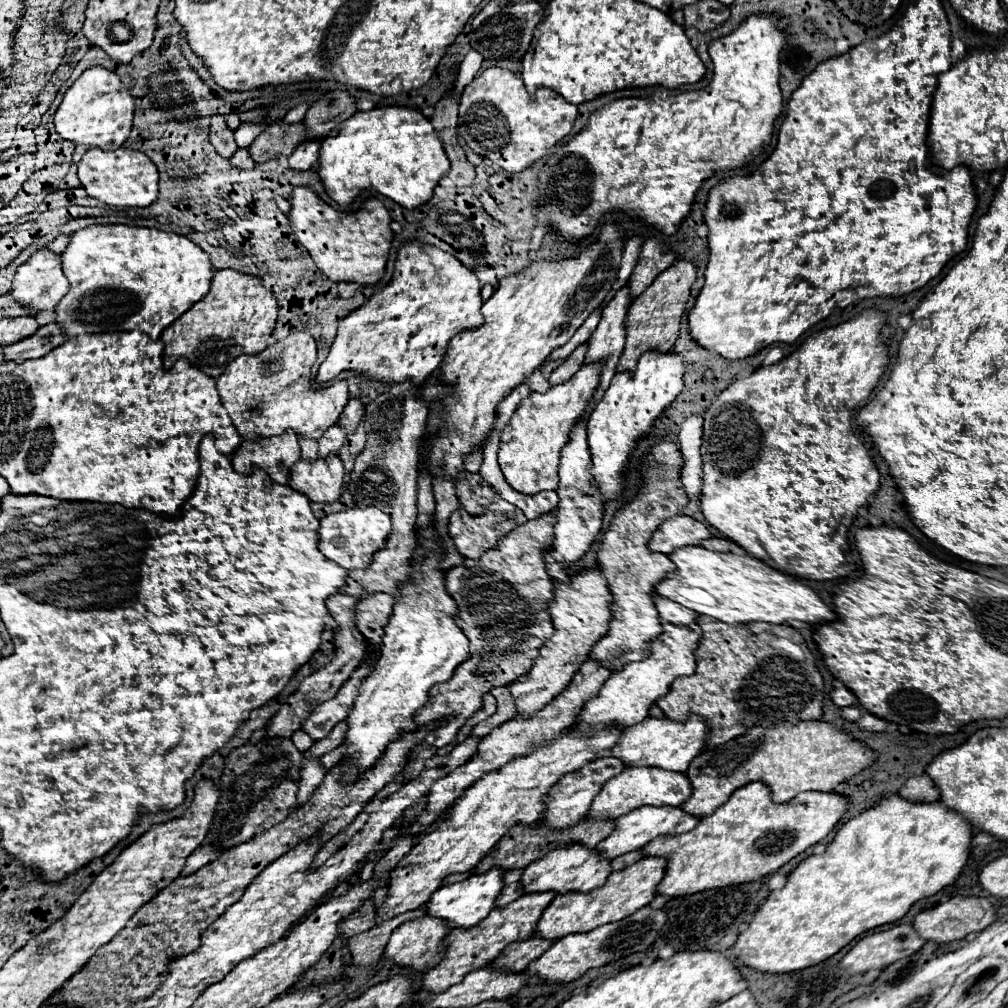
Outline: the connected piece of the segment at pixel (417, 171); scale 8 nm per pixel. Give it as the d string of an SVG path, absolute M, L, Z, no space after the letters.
M382 106L356 112L322 140L318 172L326 192L342 206L348 206L350 196L356 196L360 190L388 196L408 210L428 202L438 180L450 170L438 134L430 118L412 108Z

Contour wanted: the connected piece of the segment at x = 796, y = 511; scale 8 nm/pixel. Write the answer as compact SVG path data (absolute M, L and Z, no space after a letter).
M870 308L860 312L848 322L842 322L838 326L824 328L820 332L810 334L790 356L782 358L776 364L760 366L754 370L748 378L734 380L724 392L720 392L712 406L704 414L704 436L702 436L702 462L704 462L704 486L700 496L700 508L704 518L720 530L724 536L728 536L732 542L740 544L748 554L764 560L766 564L774 566L780 572L786 572L790 576L798 578L812 578L812 580L834 580L844 578L854 570L854 560L848 548L848 528L858 512L860 506L868 502L868 498L878 490L878 466L874 458L870 456L870 446L864 442L864 438L854 428L854 410L856 406L870 396L870 392L876 388L880 376L888 368L888 340L882 336L882 330L886 328L886 312Z

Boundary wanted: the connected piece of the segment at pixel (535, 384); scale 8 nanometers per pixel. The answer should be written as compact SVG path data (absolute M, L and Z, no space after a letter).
M534 370L534 372L532 372L532 376L528 374L524 382L526 382L532 390L536 390L536 392L546 392L546 390L550 388L550 382L542 376L542 372L540 372L540 370Z

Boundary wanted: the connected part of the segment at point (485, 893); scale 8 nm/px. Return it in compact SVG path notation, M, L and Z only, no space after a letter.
M494 866L482 874L472 874L470 878L466 878L462 882L440 886L428 900L428 914L448 920L454 928L476 926L496 906L496 898L500 894L500 890L504 888L504 874L506 874L504 868Z

